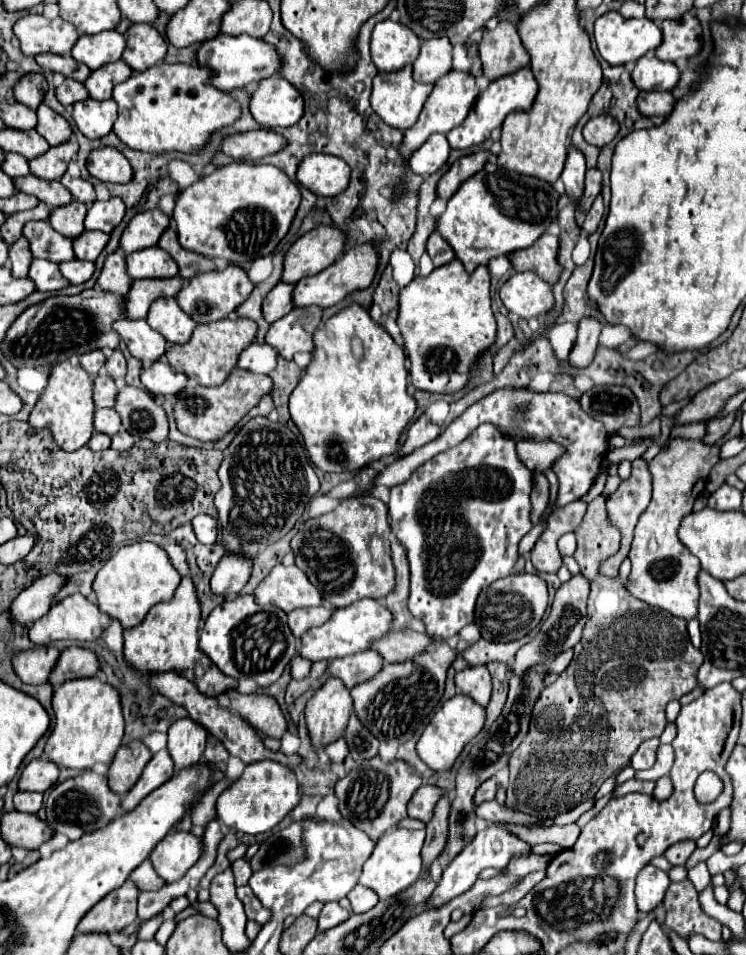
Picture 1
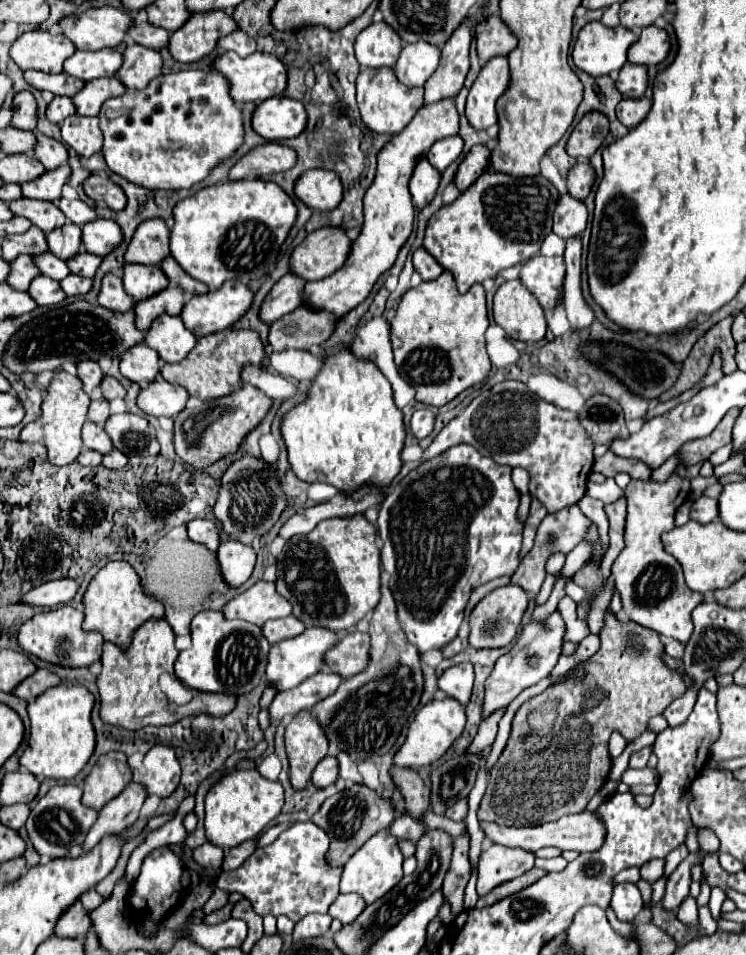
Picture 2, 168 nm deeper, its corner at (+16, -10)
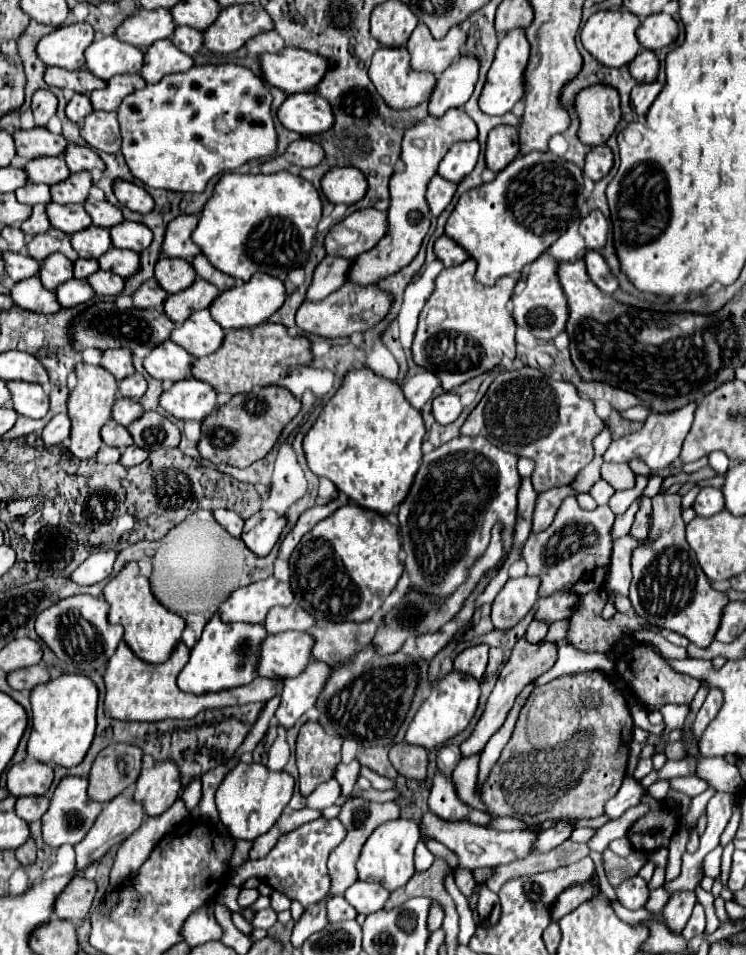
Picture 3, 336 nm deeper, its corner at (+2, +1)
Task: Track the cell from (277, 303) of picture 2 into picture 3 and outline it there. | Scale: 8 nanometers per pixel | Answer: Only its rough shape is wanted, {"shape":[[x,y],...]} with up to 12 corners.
{"shape":[[326,256],[306,300],[322,300],[346,282],[350,260]]}

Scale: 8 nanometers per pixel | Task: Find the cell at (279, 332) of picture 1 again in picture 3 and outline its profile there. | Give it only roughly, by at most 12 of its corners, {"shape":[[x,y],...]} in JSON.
{"shape":[[346,282],[304,302],[296,324],[320,338],[348,338],[378,324],[392,296]]}

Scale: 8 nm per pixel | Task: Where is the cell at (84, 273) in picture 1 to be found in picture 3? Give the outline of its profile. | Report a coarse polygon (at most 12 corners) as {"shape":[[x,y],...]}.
{"shape":[[106,270],[86,280],[96,294],[120,294],[122,276]]}

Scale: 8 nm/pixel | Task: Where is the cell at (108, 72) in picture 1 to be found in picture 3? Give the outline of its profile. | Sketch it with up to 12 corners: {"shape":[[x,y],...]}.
{"shape":[[118,74],[90,94],[94,110],[110,112],[144,88],[140,74]]}

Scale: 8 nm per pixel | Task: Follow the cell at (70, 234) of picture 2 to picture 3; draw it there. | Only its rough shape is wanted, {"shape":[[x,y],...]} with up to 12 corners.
{"shape":[[84,228],[70,240],[80,258],[98,258],[112,246],[104,228]]}

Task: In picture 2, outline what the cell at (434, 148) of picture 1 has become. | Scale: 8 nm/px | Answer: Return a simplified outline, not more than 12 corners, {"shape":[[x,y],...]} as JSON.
{"shape":[[424,157],[410,179],[418,209],[432,203],[440,173]]}

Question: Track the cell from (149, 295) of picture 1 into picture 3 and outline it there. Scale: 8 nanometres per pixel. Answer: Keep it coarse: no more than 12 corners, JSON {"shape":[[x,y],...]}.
{"shape":[[196,278],[190,288],[170,294],[164,312],[182,324],[208,308],[220,290]]}

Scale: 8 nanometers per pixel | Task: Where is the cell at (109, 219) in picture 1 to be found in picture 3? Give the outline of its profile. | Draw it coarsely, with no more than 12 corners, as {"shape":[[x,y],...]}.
{"shape":[[124,220],[110,228],[114,248],[140,252],[152,232],[140,222]]}

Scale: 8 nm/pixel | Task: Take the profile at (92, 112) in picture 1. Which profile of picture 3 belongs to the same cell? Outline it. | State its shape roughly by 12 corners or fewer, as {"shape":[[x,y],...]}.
{"shape":[[94,110],[78,122],[88,146],[120,150],[116,112]]}

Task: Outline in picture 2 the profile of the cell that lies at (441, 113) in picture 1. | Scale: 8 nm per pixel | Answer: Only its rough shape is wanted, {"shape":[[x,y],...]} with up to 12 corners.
{"shape":[[452,99],[422,107],[378,155],[348,261],[306,283],[314,309],[358,307],[414,223],[408,181],[458,133]]}

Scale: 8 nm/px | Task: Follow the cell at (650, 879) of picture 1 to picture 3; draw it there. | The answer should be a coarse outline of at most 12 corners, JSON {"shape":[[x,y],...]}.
{"shape":[[642,876],[616,888],[618,900],[630,910],[646,904],[650,890]]}

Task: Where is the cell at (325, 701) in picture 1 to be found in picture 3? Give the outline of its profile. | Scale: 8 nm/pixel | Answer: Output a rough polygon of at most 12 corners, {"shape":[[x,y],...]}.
{"shape":[[318,720],[298,734],[300,792],[332,778],[342,738]]}

